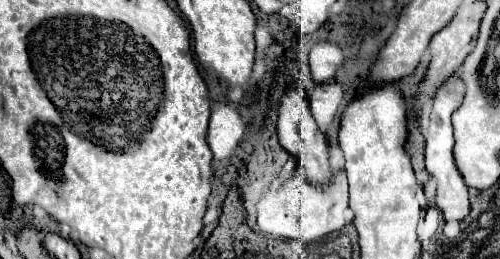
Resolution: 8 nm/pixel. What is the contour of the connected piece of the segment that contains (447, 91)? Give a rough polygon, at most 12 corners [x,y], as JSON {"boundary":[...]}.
{"boundary":[[455,74],[437,90],[425,130],[425,166],[445,222],[471,212],[455,168],[451,112],[461,104]]}

